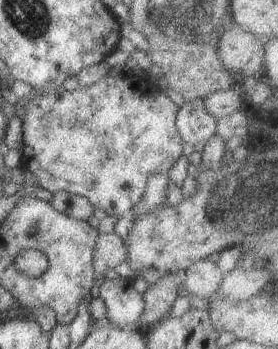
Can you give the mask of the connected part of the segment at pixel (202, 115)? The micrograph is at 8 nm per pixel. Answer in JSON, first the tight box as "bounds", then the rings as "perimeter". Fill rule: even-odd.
{"bounds":[176,99,217,147],"perimeter":[[[203,99],[185,101],[176,113],[176,128],[183,143],[203,147],[216,133],[217,120],[204,108]]]}

